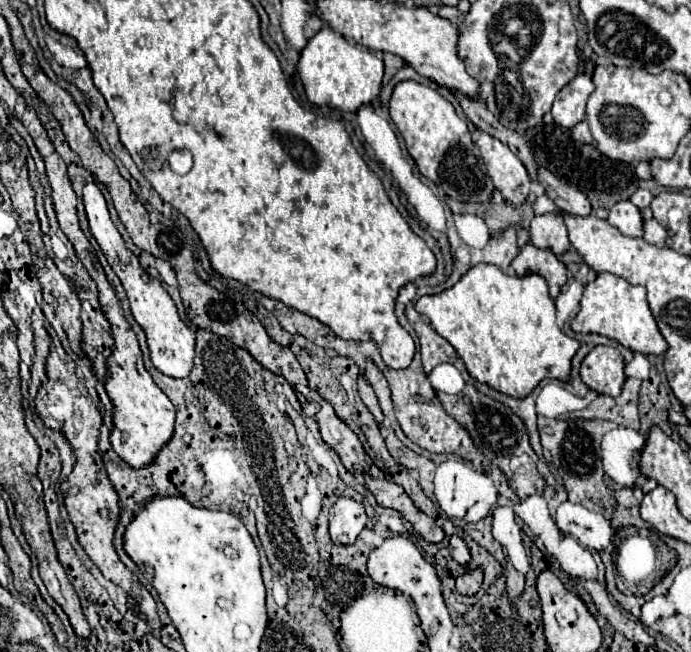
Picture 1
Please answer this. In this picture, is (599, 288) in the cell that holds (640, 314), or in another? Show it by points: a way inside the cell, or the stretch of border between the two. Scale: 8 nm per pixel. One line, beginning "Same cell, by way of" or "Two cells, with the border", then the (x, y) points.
Same cell, by way of (634, 313)

